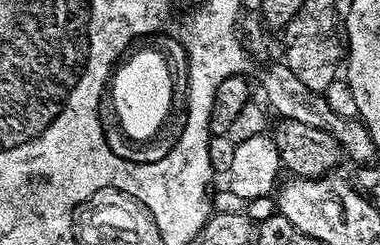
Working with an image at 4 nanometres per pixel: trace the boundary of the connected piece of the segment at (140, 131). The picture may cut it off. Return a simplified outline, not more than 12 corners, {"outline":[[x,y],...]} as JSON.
{"outline":[[152,49],[113,72],[123,133],[154,136],[172,103],[167,61]]}

